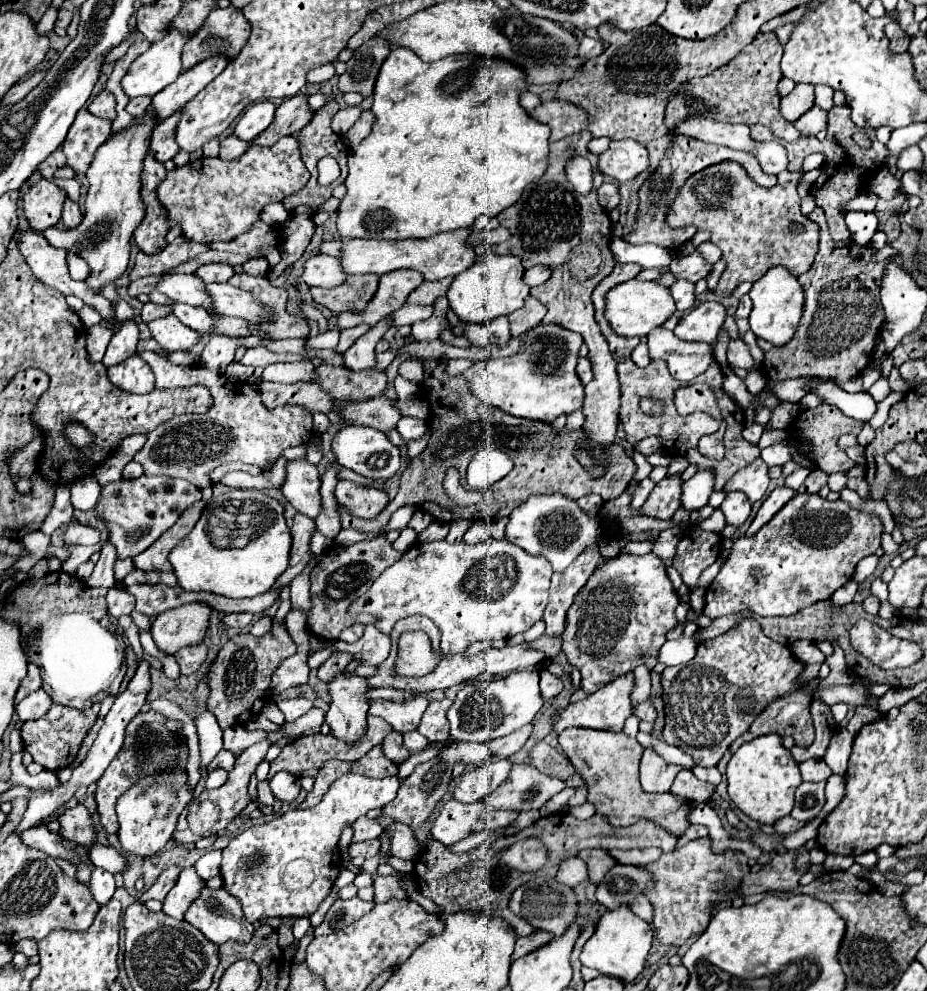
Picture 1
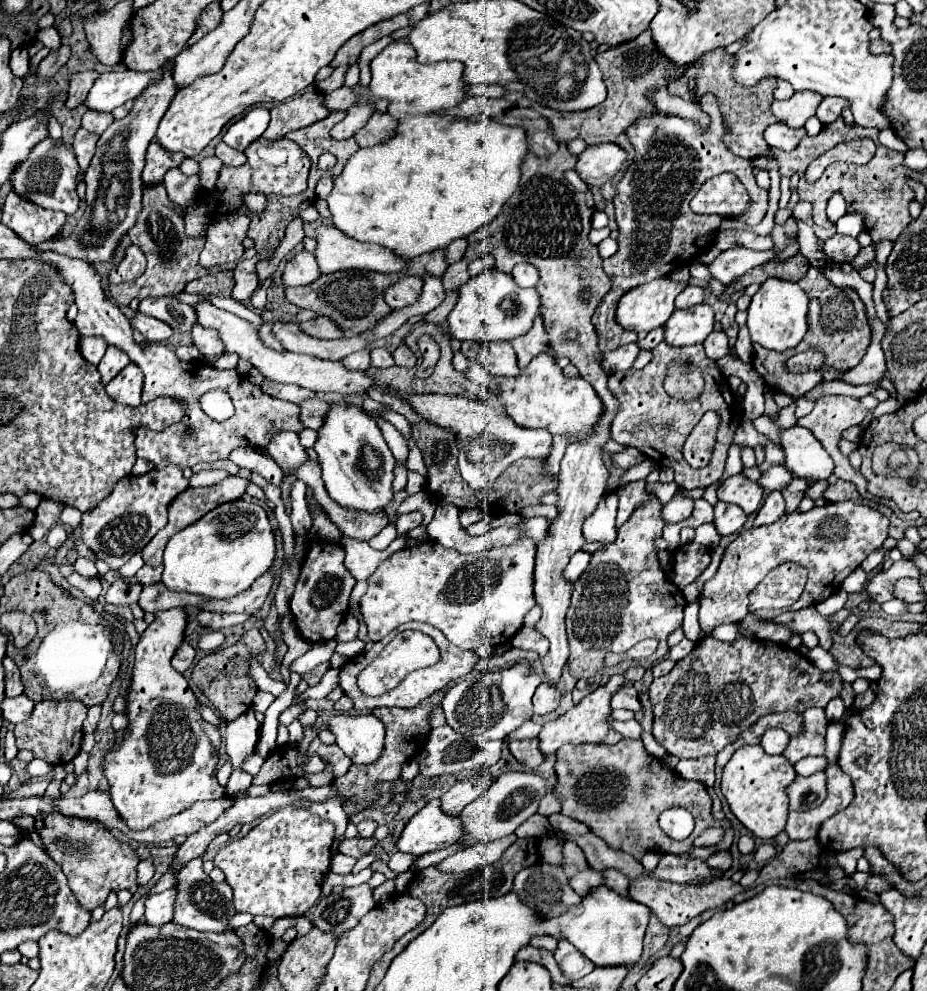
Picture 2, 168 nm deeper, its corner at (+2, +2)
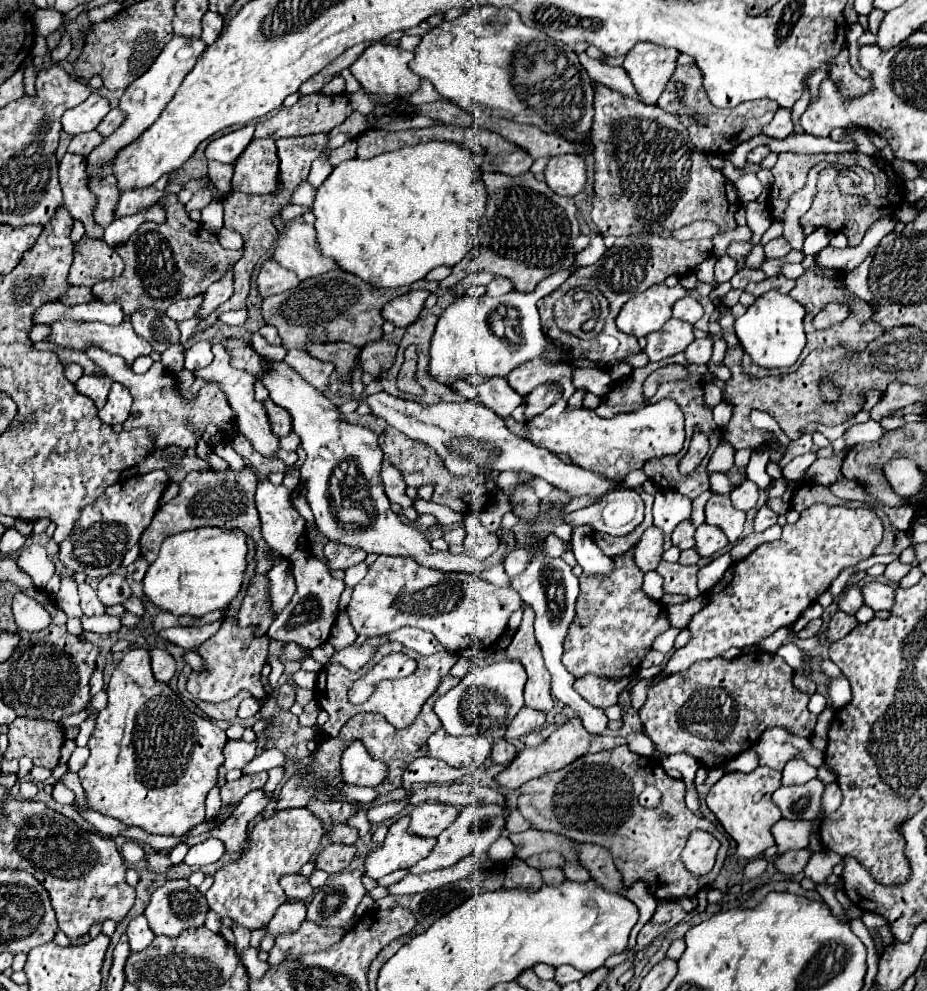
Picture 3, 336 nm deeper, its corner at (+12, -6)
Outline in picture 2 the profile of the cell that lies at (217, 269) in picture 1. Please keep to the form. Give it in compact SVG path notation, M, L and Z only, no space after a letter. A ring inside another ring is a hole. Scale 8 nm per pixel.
M215 270L215 272L209 272L207 276L187 284L185 292L187 294L201 294L201 296L223 296L223 298L229 298L231 290L233 290L233 284L235 284L233 282L233 272Z

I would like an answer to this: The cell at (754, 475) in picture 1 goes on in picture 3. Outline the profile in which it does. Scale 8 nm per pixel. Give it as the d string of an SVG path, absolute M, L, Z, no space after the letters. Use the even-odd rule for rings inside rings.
M711 494L707 506L705 506L705 518L709 524L719 526L729 542L735 542L741 538L743 534L743 526L745 526L745 512L733 508L731 500L727 494Z

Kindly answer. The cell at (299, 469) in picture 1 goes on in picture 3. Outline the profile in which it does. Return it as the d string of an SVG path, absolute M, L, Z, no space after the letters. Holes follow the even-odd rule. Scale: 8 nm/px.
M217 342L213 344L213 354L215 354L215 360L213 360L207 368L195 372L195 376L203 376L203 378L207 378L209 382L219 382L219 386L223 388L223 392L225 392L227 398L229 398L229 404L233 406L233 410L235 410L235 414L237 414L237 428L239 428L239 434L243 434L243 436L251 442L251 446L253 446L255 452L263 454L265 458L277 458L277 452L279 452L279 438L273 436L273 432L271 432L271 428L269 428L269 416L265 416L265 406L253 398L253 384L255 384L255 378L253 378L249 372L245 372L245 370L233 368L233 366L229 364L229 354L225 352L225 348L223 348L221 344L217 344Z

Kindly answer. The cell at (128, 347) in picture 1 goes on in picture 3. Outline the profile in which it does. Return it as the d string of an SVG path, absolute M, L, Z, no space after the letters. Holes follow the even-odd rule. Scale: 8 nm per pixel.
M85 374L77 380L75 388L77 392L81 392L83 396L89 396L97 408L103 408L103 404L107 402L107 394L109 388L113 384L111 376L95 376L95 374Z

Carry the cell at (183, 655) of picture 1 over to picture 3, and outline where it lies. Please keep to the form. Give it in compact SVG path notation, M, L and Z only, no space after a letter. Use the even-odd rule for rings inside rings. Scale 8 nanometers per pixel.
M153 648L153 652L151 652L151 666L153 666L153 674L155 674L157 680L169 682L173 678L173 674L175 674L177 662L167 650Z

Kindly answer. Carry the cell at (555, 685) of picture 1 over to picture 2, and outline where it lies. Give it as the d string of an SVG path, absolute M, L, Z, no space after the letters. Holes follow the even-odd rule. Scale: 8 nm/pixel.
M541 684L533 696L533 714L535 716L545 716L553 712L559 706L559 690L551 688L549 684Z

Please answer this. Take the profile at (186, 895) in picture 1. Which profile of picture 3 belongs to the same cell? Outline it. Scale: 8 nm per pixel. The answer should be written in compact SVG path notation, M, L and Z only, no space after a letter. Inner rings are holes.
M141 914L141 916L135 916L129 926L127 926L127 936L129 936L129 944L131 944L131 950L143 950L145 946L151 944L151 940L155 938L153 930L149 928L149 922L147 918Z

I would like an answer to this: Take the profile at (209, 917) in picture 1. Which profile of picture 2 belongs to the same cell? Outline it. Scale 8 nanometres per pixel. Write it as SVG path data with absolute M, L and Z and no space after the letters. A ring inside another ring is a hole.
M195 858L187 862L187 866L181 868L177 874L177 898L175 898L175 910L173 910L173 922L185 928L203 930L203 932L225 932L229 930L227 920L235 914L235 908L231 904L231 886L227 882L215 884L205 872L203 872L203 858Z

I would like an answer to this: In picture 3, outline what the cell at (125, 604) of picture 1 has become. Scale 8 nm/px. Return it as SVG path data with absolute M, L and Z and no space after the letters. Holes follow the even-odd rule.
M109 574L99 582L97 594L105 606L115 606L115 604L123 604L125 600L129 600L131 588L129 588L129 582L125 576Z

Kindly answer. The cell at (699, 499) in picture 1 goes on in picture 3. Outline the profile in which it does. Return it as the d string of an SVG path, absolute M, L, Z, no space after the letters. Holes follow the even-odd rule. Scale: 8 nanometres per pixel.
M651 526L643 532L641 540L635 546L635 560L643 572L655 570L663 554L663 530Z

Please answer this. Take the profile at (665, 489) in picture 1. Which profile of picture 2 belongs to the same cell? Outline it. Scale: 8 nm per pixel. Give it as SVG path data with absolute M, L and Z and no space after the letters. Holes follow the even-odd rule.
M657 498L645 502L643 508L637 508L635 514L623 524L617 532L615 544L607 546L603 552L593 552L591 564L583 576L575 582L571 596L571 606L567 610L567 638L569 638L569 670L575 678L601 678L625 674L629 666L651 668L669 652L667 636L681 626L683 608L687 604L683 592L665 576L657 560L655 540L661 538L663 518L661 502ZM657 638L659 648L651 660L621 662L607 670L605 654L607 652L627 652L639 640Z

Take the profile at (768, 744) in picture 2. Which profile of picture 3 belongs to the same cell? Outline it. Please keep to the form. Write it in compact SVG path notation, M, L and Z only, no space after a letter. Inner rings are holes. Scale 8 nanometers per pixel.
M753 748L741 752L737 758L733 758L731 762L727 762L725 770L737 770L737 772L751 772L759 766L759 756L757 752L753 752Z

